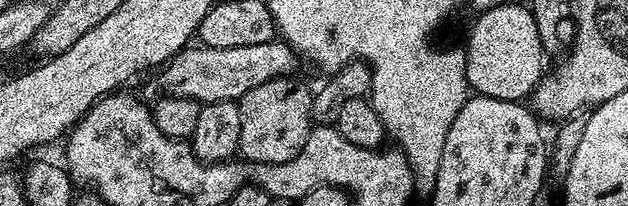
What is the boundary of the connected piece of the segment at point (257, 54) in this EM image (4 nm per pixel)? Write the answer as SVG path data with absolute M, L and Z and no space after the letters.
M273 40L266 44L246 44L246 48L210 48L189 45L159 71L156 82L165 95L192 98L201 104L238 100L250 88L266 84L275 78L295 75L298 55L287 42Z

